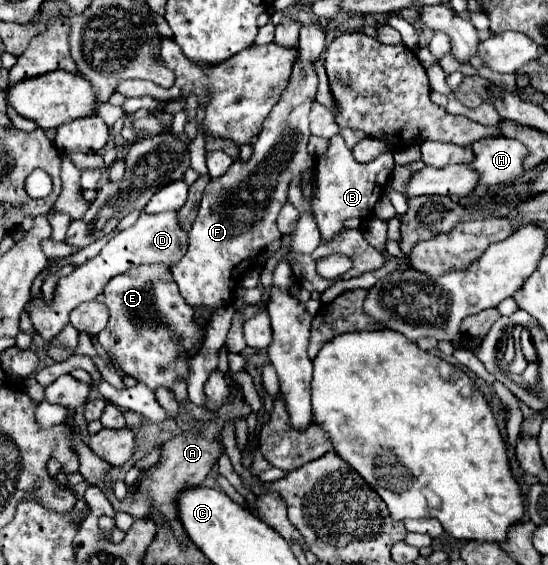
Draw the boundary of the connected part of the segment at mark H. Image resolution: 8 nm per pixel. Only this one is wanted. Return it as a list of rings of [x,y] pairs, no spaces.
[[[492,136],[468,144],[468,150],[474,152],[474,160],[468,162],[468,166],[476,168],[476,174],[480,176],[478,184],[514,184],[524,174],[522,160],[528,150],[514,138]]]

